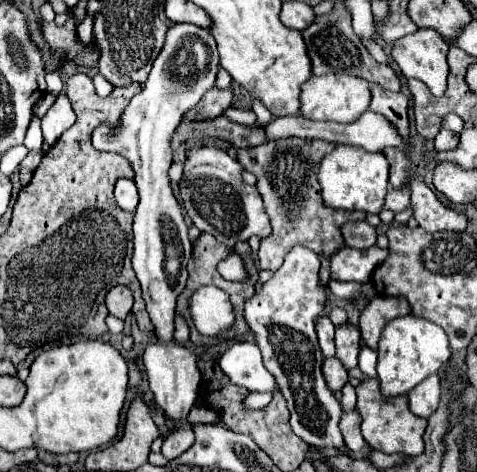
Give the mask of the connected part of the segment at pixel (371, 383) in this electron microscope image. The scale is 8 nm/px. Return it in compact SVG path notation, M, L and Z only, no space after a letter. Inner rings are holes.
M365 379L361 385L357 385L357 409L363 417L361 433L365 441L383 453L401 453L401 455L421 455L425 451L423 445L423 433L427 429L427 419L421 419L409 411L409 401L405 395L385 399L381 397L377 379Z

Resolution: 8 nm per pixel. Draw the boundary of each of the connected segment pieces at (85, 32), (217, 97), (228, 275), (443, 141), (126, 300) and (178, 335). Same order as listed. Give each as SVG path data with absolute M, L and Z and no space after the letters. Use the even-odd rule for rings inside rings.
M85 15L85 19L79 23L77 27L77 33L79 33L79 39L85 43L85 41L93 41L93 17L91 15Z
M211 87L203 97L201 103L197 103L197 107L193 107L193 111L187 111L185 117L187 119L213 119L217 115L221 115L227 107L231 107L233 101L233 89L219 89L219 87Z
M227 257L221 265L219 265L219 273L225 277L225 279L237 279L237 281L245 281L247 279L247 273L245 273L245 269L243 269L243 261L241 261L241 257Z
M439 131L437 137L435 137L435 149L437 151L449 151L449 149L455 149L459 143L459 135L453 133L453 131Z
M117 285L107 293L107 309L117 319L127 319L127 315L131 313L131 307L133 307L133 295L127 287Z
M183 315L175 317L175 341L177 343L185 343L189 339L189 325L187 319Z

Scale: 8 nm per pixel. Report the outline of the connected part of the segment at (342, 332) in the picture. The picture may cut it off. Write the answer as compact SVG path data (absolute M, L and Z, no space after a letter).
M341 325L335 331L335 345L337 345L337 359L341 359L341 363L347 369L357 367L357 355L359 355L359 347L361 347L361 337L359 331L353 325Z

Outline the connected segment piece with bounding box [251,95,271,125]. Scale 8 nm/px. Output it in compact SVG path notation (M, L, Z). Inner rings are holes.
M251 95L251 109L253 109L253 113L257 115L257 125L265 125L269 119L271 119L271 113L269 113L269 109L259 101L259 99L253 99L253 95Z

